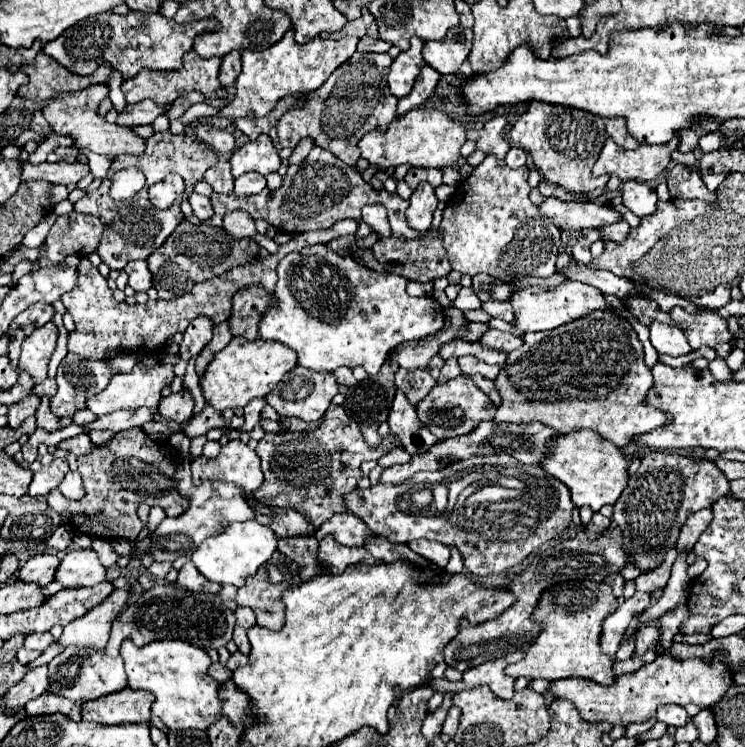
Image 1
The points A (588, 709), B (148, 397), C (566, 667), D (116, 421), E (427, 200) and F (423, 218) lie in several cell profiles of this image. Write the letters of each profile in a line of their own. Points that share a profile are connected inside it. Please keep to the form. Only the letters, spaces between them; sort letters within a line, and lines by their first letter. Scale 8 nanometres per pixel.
A
B
C
D
E F

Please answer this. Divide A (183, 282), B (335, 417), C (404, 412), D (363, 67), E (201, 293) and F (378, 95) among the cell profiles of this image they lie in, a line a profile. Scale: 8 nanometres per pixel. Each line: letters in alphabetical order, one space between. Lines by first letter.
A
B
C
D F
E

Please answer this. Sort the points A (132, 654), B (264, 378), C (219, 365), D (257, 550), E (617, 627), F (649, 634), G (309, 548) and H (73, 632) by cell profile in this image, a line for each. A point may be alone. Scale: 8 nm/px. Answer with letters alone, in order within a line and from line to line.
A
B C
D
E
F
G
H

